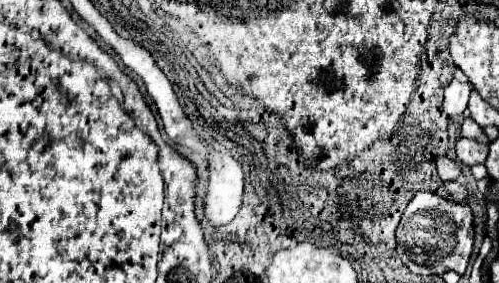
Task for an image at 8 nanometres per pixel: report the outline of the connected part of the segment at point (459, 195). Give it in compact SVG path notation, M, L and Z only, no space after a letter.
M449 181L449 183L445 183L445 189L447 189L451 201L465 203L465 199L467 199L467 189L465 189L459 181Z

